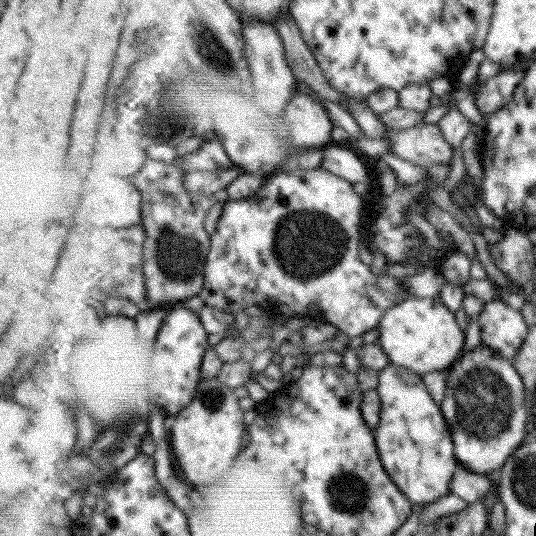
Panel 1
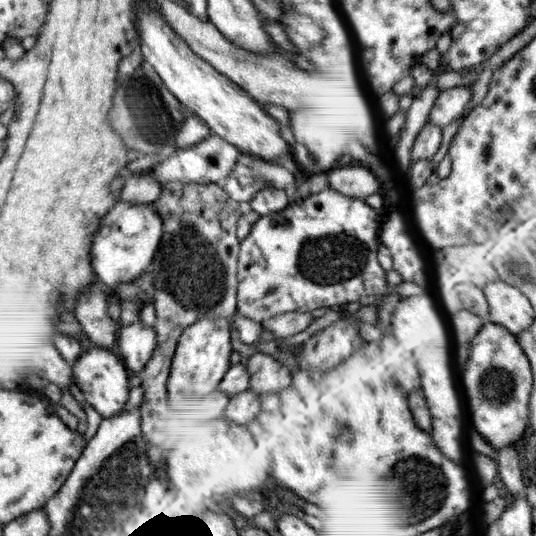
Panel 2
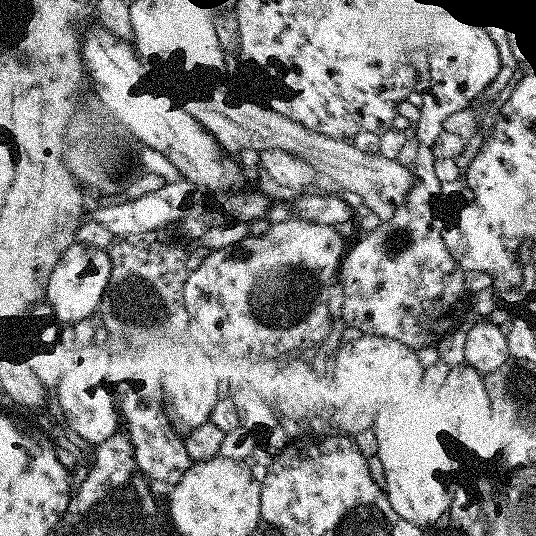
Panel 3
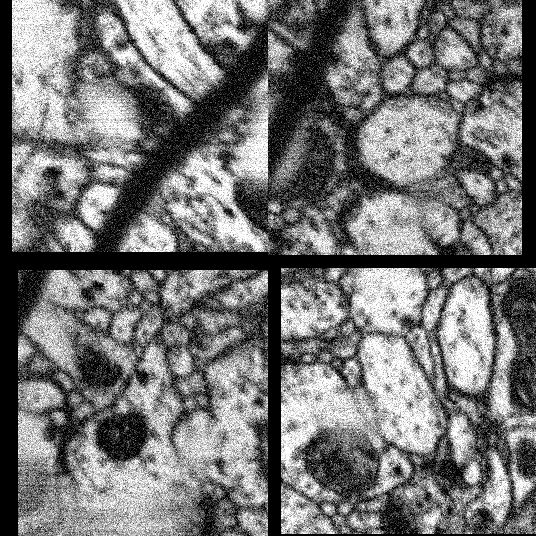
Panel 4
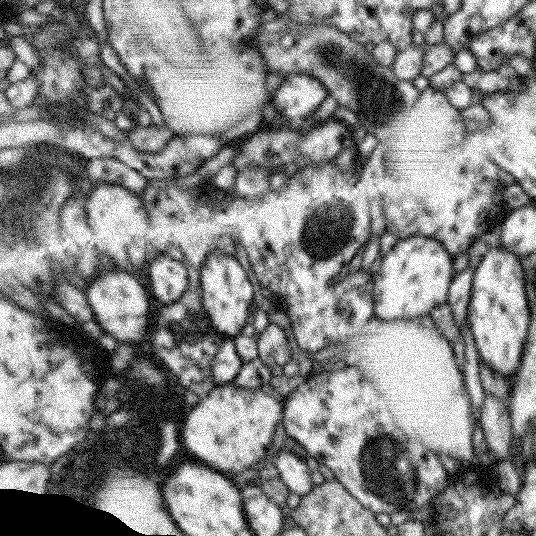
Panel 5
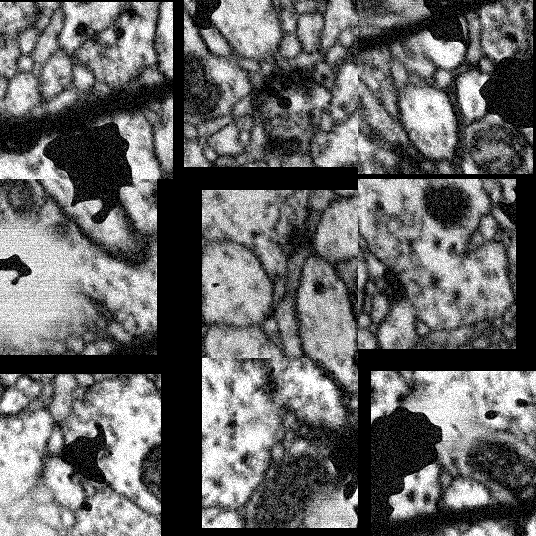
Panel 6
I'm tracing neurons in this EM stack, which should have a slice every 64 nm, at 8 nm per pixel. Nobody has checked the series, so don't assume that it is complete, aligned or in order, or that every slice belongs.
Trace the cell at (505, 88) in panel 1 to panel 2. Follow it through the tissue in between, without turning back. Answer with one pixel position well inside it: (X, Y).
(451, 107)

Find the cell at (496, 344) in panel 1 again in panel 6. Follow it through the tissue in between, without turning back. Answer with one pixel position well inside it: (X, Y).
(341, 234)

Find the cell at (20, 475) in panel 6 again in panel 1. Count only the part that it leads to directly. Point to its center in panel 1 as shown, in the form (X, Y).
(206, 437)

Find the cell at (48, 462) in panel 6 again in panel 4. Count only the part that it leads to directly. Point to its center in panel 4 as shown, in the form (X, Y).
(480, 185)

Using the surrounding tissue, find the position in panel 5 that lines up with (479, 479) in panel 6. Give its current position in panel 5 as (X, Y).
(313, 74)

